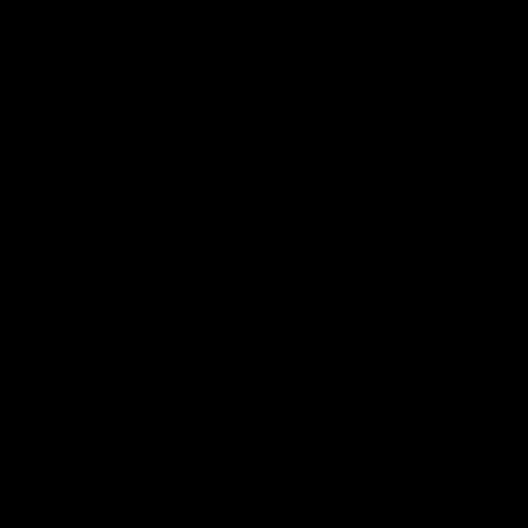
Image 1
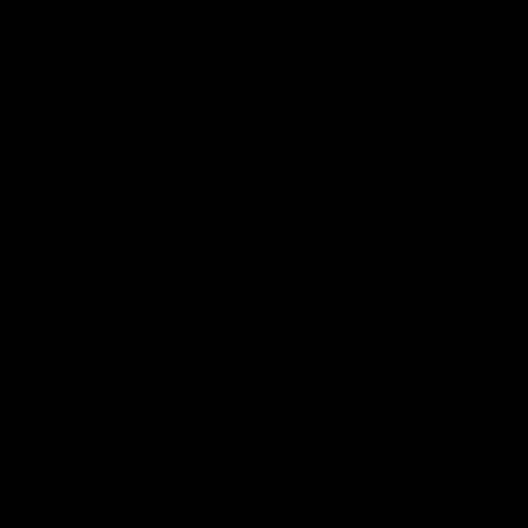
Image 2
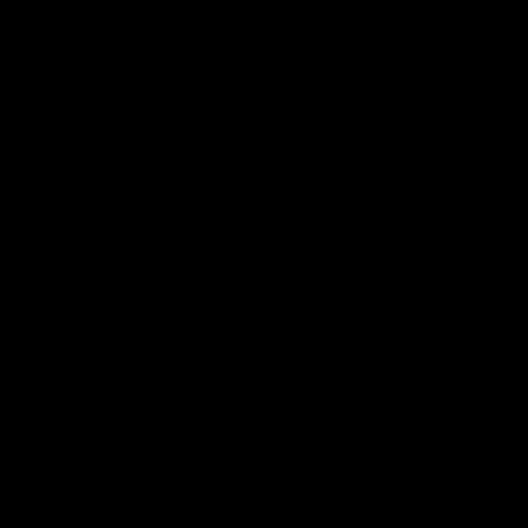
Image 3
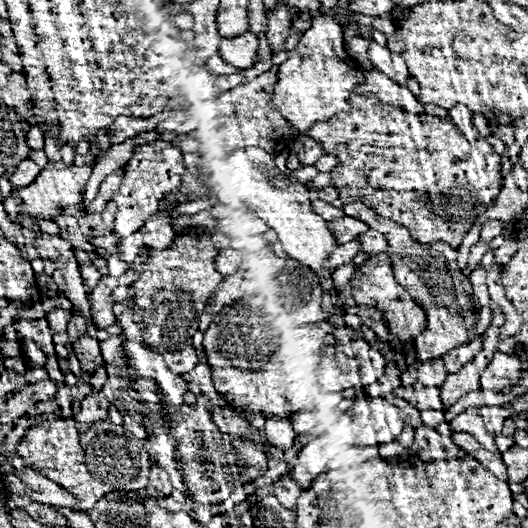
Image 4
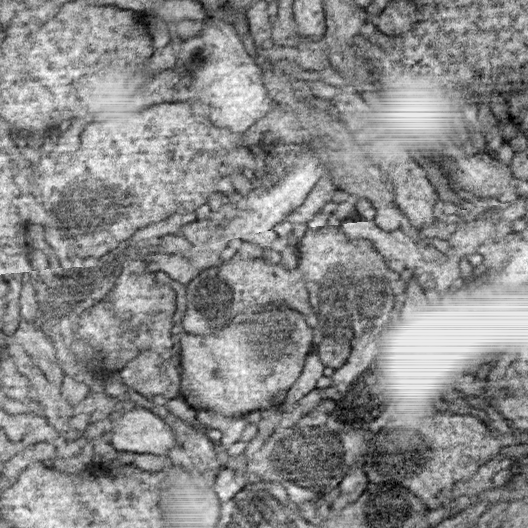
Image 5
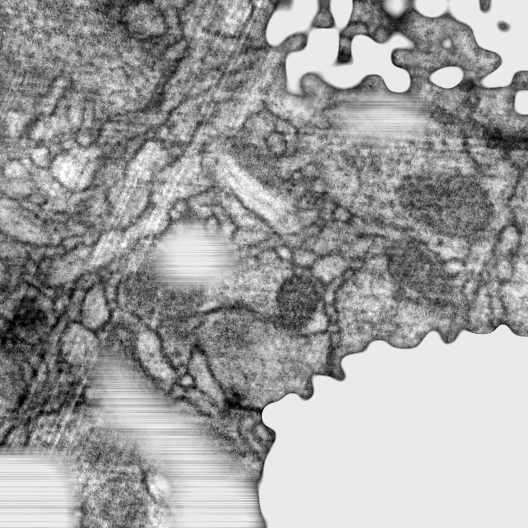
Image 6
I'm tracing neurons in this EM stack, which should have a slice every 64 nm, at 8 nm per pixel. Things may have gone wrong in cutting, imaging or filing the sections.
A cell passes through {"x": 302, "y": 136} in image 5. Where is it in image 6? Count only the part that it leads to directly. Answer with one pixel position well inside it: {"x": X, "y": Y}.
{"x": 263, "y": 124}

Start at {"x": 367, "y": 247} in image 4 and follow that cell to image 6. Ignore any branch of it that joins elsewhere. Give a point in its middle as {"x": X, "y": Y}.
{"x": 357, "y": 249}

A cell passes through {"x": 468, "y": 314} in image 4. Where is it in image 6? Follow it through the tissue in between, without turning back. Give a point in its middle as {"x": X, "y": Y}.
{"x": 423, "y": 278}

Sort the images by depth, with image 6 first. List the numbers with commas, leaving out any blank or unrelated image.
6, 5, 4

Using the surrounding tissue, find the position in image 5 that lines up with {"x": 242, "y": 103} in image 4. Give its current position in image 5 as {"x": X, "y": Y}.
{"x": 298, "y": 107}

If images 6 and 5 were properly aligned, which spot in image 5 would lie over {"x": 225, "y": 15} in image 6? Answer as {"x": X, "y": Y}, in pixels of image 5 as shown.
{"x": 319, "y": 13}

